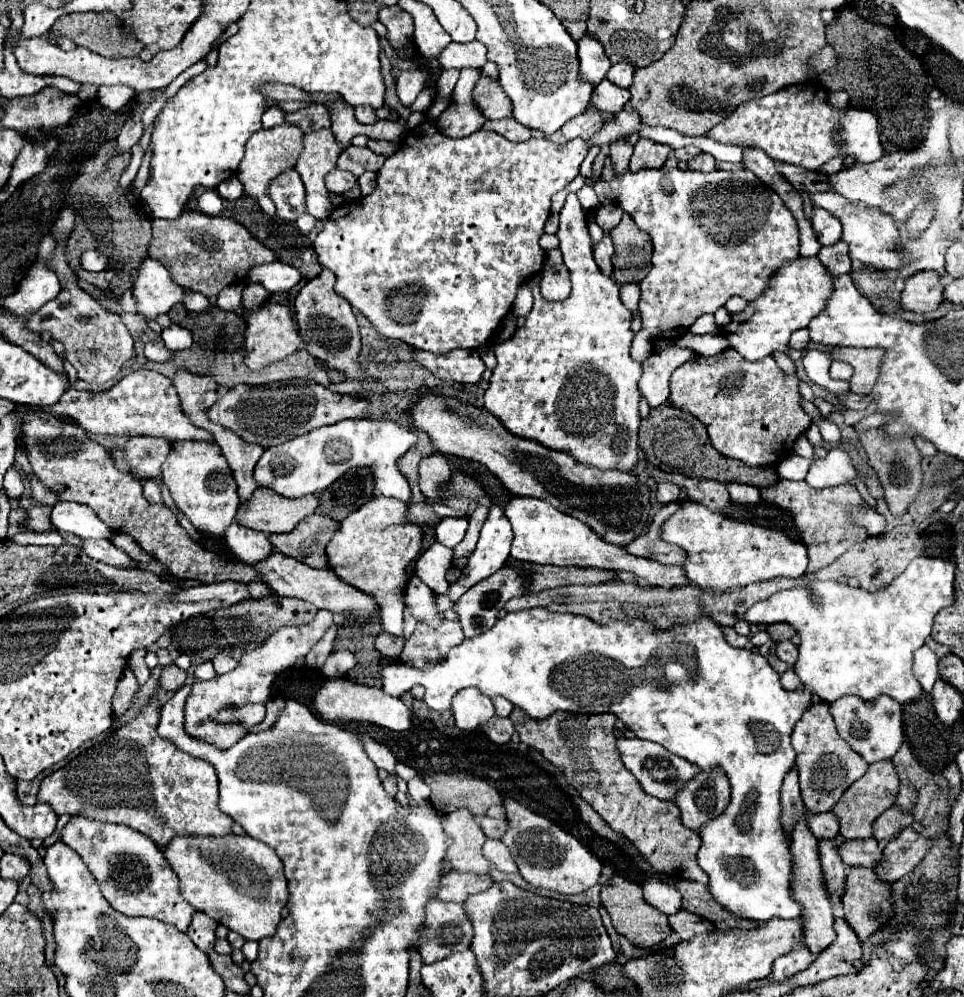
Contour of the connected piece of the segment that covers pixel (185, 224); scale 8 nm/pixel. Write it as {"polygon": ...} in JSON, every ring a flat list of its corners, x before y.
{"polygon":[[185,211,175,221,153,219,153,239,149,243,149,257,159,261,177,285,199,291,205,297,219,295,227,285,241,283,249,269,273,263,275,253,259,243,241,223,231,217,213,217,201,211]]}

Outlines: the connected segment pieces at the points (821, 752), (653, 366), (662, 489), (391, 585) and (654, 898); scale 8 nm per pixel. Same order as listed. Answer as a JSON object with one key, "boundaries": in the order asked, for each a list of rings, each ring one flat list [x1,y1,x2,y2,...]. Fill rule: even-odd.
{"boundaries":[[[813,703,803,717,797,721,791,737,793,749,797,751,797,771,799,771,799,785,801,797,805,807,811,813,831,811,831,807,839,801,839,797,855,783,859,777,865,775,869,763,859,757,837,733,833,717,829,713,827,703]],[[677,345,651,353,651,357,647,357,641,363,643,365,643,375,639,381,641,397,645,397,651,407,659,407,667,403,671,373,691,357,695,357,693,349,685,349]],[[659,481,657,483,657,501,661,505,665,503,673,503,673,501,679,501,679,487,677,485,671,485,669,481]],[[373,497,361,509,343,519,337,535,327,543,329,565,337,577,355,589,369,593,381,605,383,631,393,637,403,635,403,605,401,591,409,581,409,563,417,557,423,529,405,519,407,505,393,497]],[[647,877,643,883,643,897,645,901,655,907,657,911,671,915,681,909,681,897,679,891,669,887,667,883,659,881,657,877]]]}

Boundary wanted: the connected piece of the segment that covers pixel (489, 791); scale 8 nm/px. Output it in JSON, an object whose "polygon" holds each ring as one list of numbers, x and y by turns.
{"polygon":[[437,773,425,777,431,787,431,805,441,813,451,813,465,807,473,815,485,815,491,805,501,805,503,799,495,787,473,775]]}

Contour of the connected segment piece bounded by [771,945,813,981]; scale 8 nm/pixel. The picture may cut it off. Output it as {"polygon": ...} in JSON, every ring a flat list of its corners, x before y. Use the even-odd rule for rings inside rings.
{"polygon":[[795,945,795,949,791,949,789,953,785,953,783,957,779,957,773,963,773,979,775,981,785,981,787,977,795,975,797,971,807,969,807,965,811,965,813,955,805,945]]}

